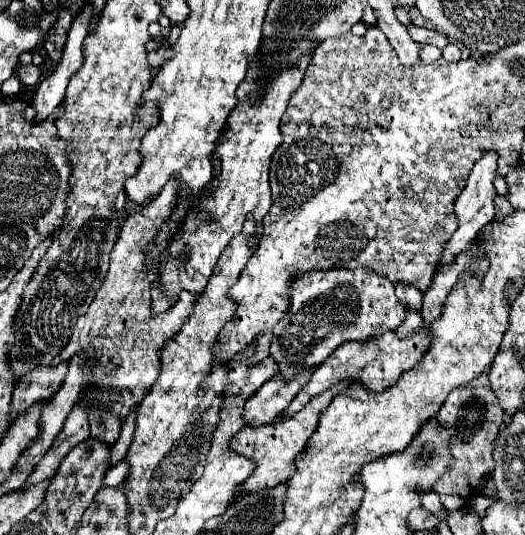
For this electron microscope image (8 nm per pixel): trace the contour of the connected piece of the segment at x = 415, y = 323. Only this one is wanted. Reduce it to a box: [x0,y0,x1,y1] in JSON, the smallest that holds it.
[397,315,423,339]

